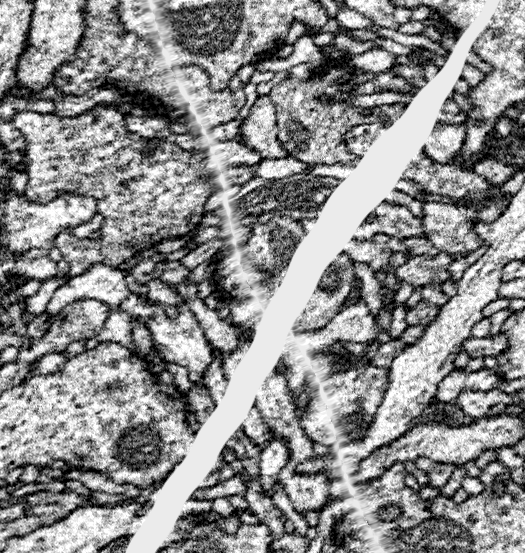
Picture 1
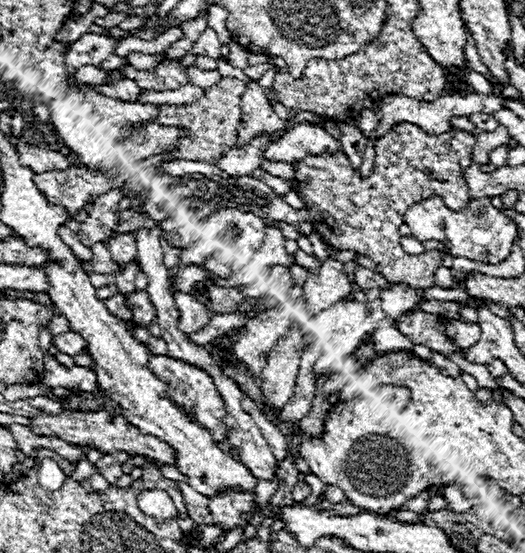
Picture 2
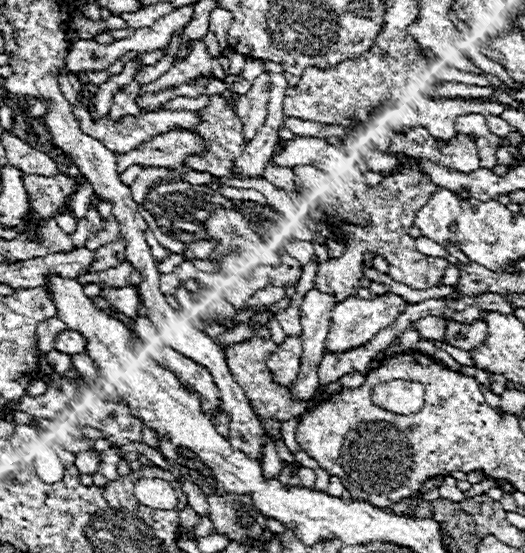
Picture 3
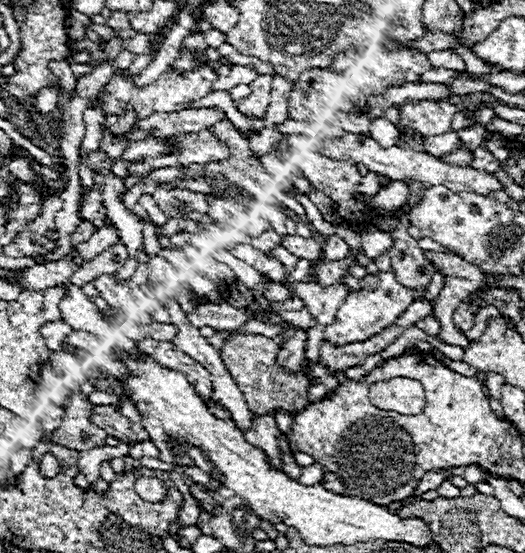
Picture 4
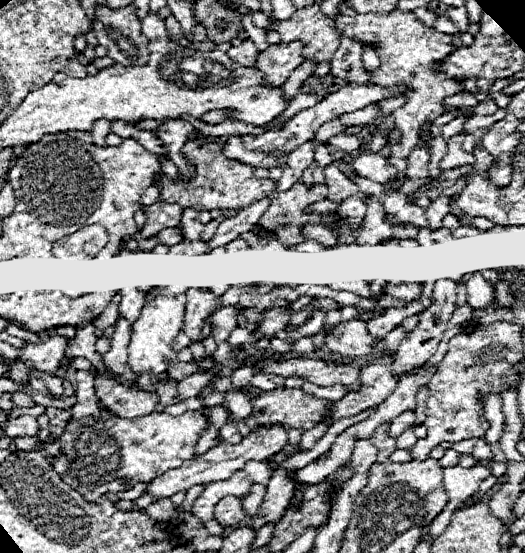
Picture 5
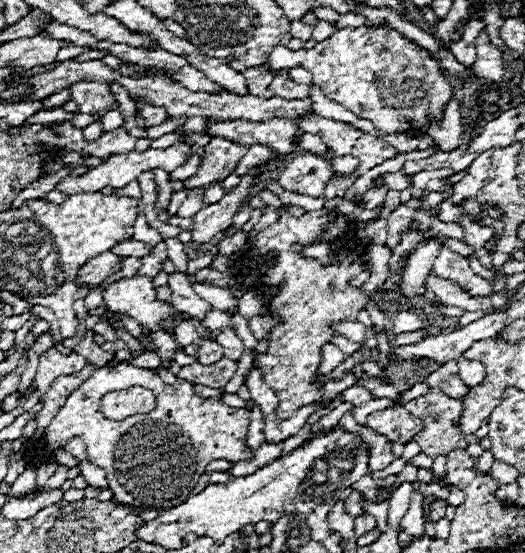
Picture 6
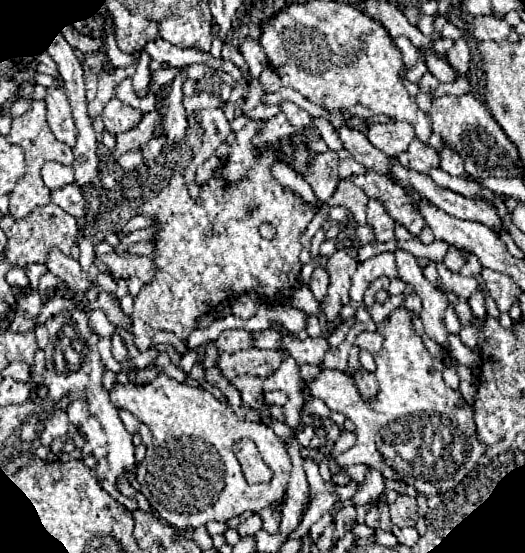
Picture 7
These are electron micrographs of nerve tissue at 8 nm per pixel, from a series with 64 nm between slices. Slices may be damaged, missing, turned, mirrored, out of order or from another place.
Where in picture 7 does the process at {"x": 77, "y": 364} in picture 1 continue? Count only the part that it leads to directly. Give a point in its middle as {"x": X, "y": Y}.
{"x": 187, "y": 480}

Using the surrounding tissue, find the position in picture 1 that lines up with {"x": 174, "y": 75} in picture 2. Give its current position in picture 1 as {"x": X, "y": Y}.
{"x": 334, "y": 78}

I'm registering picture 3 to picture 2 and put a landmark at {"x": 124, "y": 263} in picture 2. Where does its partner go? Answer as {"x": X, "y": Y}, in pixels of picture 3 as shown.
{"x": 113, "y": 262}

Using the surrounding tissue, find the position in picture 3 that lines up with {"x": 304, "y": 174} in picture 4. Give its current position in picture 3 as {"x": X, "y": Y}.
{"x": 297, "y": 187}

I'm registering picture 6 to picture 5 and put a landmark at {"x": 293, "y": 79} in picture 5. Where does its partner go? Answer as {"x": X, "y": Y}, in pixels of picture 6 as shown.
{"x": 402, "y": 402}

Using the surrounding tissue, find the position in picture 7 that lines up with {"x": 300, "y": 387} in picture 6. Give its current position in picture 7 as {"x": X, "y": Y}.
{"x": 152, "y": 316}

